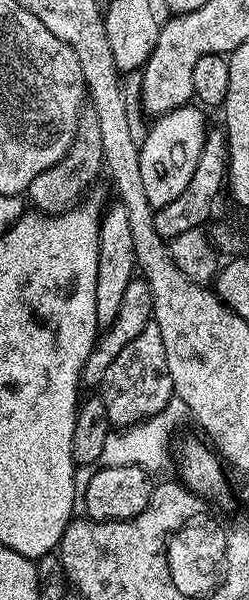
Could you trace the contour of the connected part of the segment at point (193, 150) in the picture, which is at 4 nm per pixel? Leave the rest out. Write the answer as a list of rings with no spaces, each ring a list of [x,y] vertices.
[[[197,106],[171,110],[166,116],[158,117],[145,141],[140,141],[139,174],[143,174],[143,194],[147,194],[147,202],[154,210],[175,202],[175,198],[187,190],[187,182],[191,182],[191,174],[195,174],[195,166],[199,166],[199,154],[203,150],[207,131],[204,114]]]

